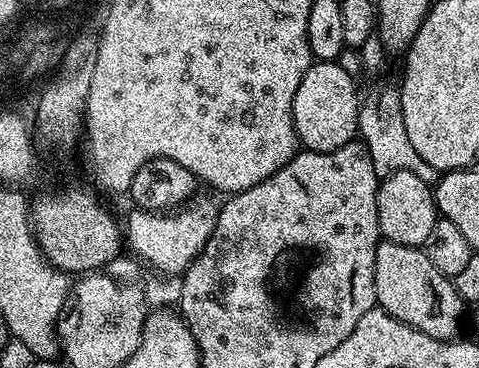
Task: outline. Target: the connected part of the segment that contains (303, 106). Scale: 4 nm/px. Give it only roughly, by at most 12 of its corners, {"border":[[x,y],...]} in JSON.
{"border":[[315,61],[292,104],[298,141],[355,141],[360,93],[341,61]]}

